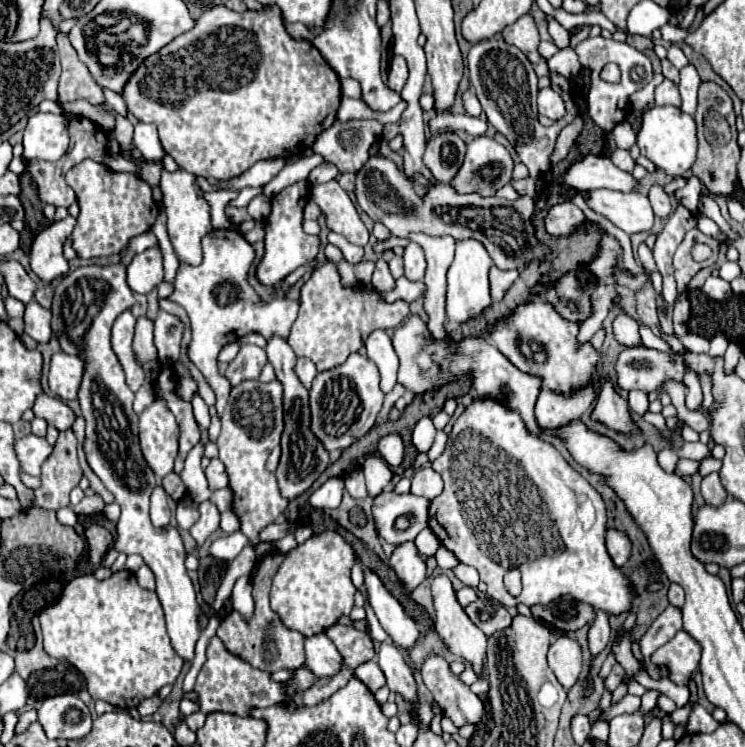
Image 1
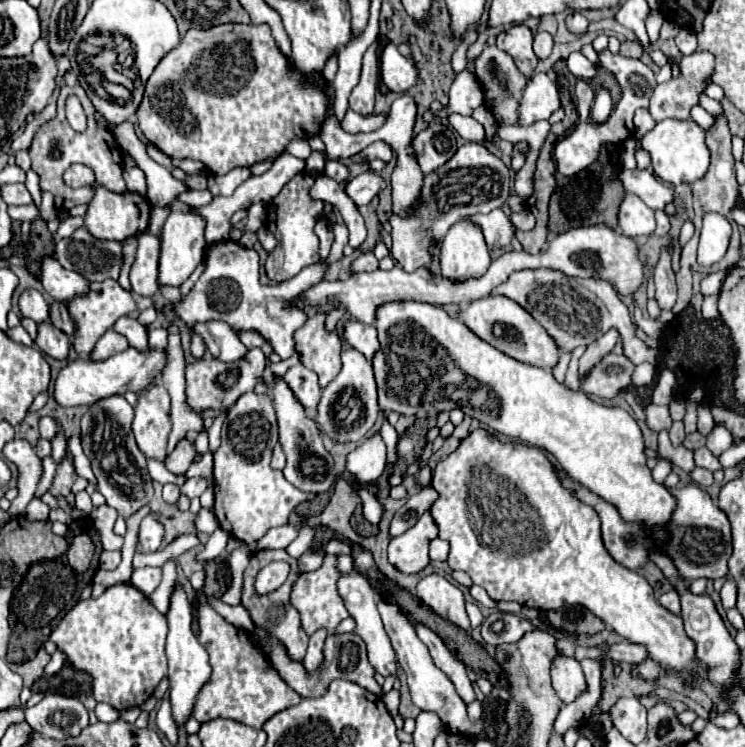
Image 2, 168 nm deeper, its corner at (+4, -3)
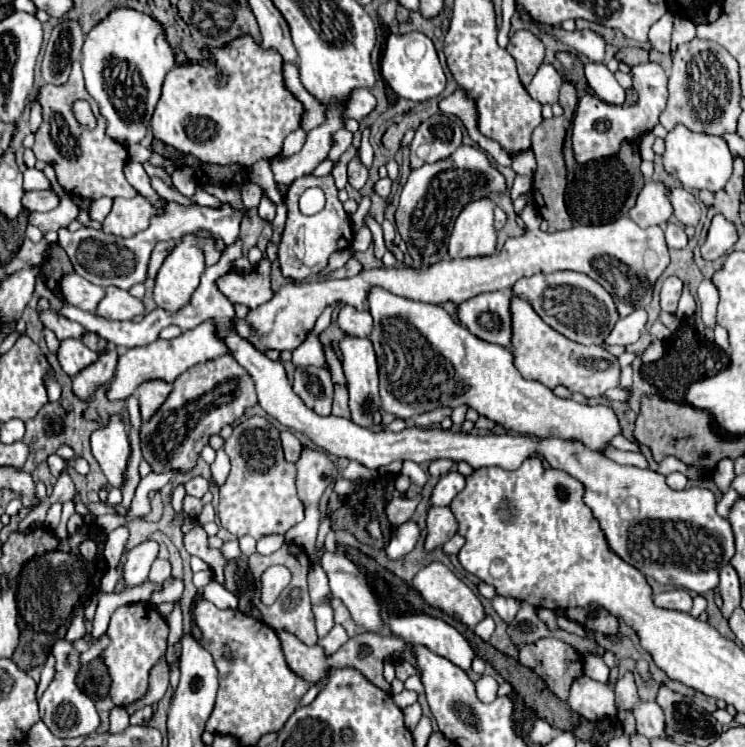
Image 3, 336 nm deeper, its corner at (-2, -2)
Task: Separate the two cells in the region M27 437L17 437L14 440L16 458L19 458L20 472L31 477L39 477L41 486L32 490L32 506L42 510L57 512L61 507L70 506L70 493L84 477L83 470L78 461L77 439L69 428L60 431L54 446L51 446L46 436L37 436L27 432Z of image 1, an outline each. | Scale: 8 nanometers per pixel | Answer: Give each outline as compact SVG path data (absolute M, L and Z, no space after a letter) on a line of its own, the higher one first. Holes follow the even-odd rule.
M70 428L60 431L52 452L40 468L41 486L32 490L32 506L54 512L70 506L70 493L84 477L77 457L77 443Z
M27 432L27 437L14 440L16 458L19 458L20 472L31 477L40 476L42 463L52 452L52 446L46 436L37 436Z

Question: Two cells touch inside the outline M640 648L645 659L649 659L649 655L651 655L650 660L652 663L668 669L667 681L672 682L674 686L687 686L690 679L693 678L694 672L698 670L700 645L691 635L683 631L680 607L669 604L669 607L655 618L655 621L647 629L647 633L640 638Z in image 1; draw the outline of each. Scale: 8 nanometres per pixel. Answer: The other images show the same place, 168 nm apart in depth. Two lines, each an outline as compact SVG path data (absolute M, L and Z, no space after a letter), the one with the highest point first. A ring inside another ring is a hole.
M669 607L655 618L647 633L640 638L642 656L649 659L659 647L665 645L675 637L675 634L683 631L682 611L680 607Z
M678 632L671 641L651 655L652 663L668 669L667 681L674 686L687 686L698 670L700 645L687 632Z

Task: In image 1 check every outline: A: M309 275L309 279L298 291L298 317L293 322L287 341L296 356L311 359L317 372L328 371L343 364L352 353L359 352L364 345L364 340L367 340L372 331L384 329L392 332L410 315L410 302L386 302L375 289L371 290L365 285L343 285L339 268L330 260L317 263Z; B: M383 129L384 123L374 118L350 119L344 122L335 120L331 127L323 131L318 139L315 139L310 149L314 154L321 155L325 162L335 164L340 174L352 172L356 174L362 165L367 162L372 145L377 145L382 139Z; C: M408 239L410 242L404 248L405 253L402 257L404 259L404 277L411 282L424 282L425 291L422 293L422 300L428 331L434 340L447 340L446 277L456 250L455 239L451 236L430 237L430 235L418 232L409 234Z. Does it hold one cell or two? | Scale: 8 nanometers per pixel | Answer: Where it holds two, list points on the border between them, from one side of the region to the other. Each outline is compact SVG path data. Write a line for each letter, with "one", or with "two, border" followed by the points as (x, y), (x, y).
A: one
B: one
C: two, border (410, 242), (416, 242), (423, 250), (426, 261), (424, 281)

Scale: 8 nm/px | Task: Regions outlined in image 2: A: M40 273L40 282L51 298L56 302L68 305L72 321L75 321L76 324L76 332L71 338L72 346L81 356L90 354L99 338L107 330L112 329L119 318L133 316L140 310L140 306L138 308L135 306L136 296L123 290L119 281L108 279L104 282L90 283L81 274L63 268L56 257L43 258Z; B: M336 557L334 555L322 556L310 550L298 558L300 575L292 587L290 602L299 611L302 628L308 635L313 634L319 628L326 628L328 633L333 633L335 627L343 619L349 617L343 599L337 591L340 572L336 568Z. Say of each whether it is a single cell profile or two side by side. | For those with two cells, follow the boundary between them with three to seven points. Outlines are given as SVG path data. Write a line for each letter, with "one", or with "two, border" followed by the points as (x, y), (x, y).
A: two, border (90, 283), (85, 294), (71, 298), (66, 303)
B: two, border (324, 556), (322, 563), (316, 570), (300, 573)

